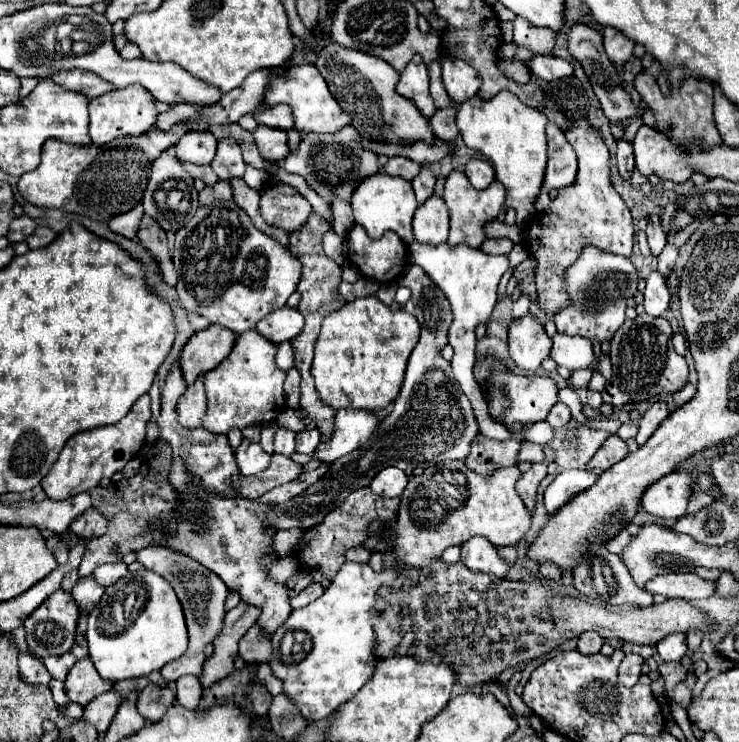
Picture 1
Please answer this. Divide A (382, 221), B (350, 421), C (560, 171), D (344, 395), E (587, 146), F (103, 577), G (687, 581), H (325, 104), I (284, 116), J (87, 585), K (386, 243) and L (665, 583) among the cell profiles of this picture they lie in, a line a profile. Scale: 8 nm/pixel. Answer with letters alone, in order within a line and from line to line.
A
B
C
D
E
F
G L
H
I
J
K

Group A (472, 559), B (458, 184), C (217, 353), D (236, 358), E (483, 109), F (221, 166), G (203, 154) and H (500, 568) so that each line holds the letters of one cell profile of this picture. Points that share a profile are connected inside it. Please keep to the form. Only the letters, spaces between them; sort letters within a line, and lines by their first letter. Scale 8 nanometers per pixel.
A H
B
C
D
E
F
G

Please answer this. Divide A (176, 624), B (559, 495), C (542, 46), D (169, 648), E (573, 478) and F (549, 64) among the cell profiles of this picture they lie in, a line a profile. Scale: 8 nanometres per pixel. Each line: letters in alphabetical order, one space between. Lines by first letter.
A D
B E
C
F

